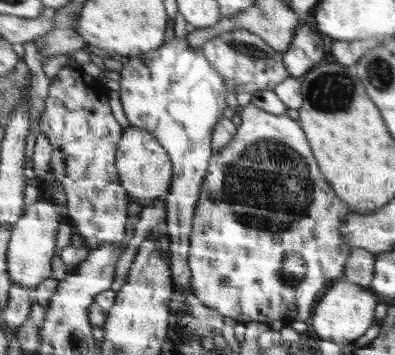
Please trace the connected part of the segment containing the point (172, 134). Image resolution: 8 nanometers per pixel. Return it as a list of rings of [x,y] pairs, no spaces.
[[[173,37],[162,44],[155,52],[140,55],[137,59],[132,57],[121,71],[121,98],[127,119],[131,126],[150,131],[160,141],[166,152],[169,153],[173,163],[173,187],[165,196],[166,225],[170,234],[170,266],[173,267],[173,278],[176,288],[182,294],[193,292],[192,275],[189,269],[189,246],[193,227],[193,215],[196,213],[197,201],[200,197],[201,186],[209,173],[209,162],[212,159],[213,130],[216,129],[222,111],[226,109],[226,83],[222,75],[206,61],[202,47],[197,49],[190,46],[185,38]]]

